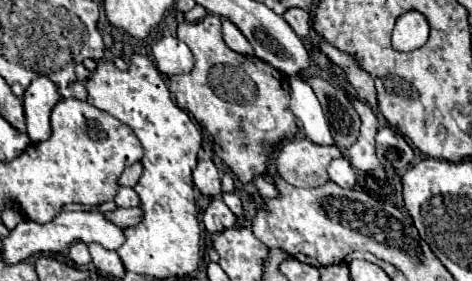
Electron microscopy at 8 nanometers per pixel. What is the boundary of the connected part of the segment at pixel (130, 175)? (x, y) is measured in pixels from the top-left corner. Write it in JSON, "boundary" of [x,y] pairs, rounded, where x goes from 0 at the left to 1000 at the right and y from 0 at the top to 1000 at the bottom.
{"boundary":[[[284,580],[280,594],[271,594],[271,601],[258,616],[258,630],[254,630],[254,658],[267,658],[267,665],[284,665],[284,658],[292,651],[292,637],[297,637],[301,609],[305,609],[301,580]]]}

